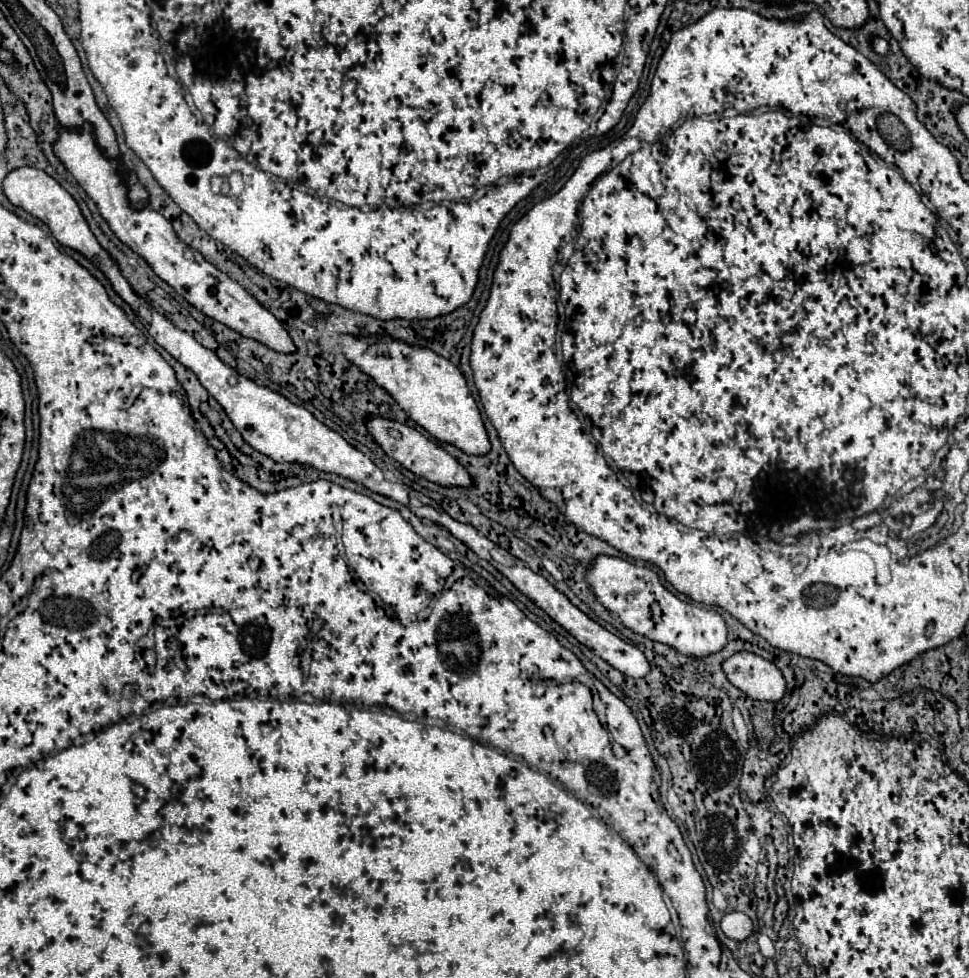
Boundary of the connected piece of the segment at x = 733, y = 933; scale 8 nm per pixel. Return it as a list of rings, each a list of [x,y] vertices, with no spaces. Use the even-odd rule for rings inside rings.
[[[730,911],[722,917],[720,921],[720,929],[726,937],[734,939],[734,941],[744,941],[752,935],[754,927],[752,927],[752,921],[746,913],[740,913],[740,911]]]

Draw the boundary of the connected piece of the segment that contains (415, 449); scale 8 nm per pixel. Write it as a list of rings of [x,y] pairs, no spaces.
[[[374,417],[374,421],[370,421],[370,425],[368,425],[368,431],[376,439],[376,443],[386,451],[388,457],[392,457],[400,465],[404,465],[414,475],[424,477],[432,483],[442,485],[442,487],[472,487],[474,485],[474,479],[470,477],[470,473],[448,451],[444,451],[440,445],[426,439],[416,429],[412,429],[408,425],[402,425],[398,421],[390,421],[390,419],[384,419],[384,417]]]

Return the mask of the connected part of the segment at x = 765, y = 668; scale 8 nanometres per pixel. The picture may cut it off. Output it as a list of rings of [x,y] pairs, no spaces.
[[[740,651],[722,663],[728,681],[758,701],[780,701],[786,691],[786,681],[772,661],[766,661],[750,651]]]

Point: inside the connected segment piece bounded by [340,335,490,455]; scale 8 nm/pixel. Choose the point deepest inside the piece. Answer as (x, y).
(429, 388)

